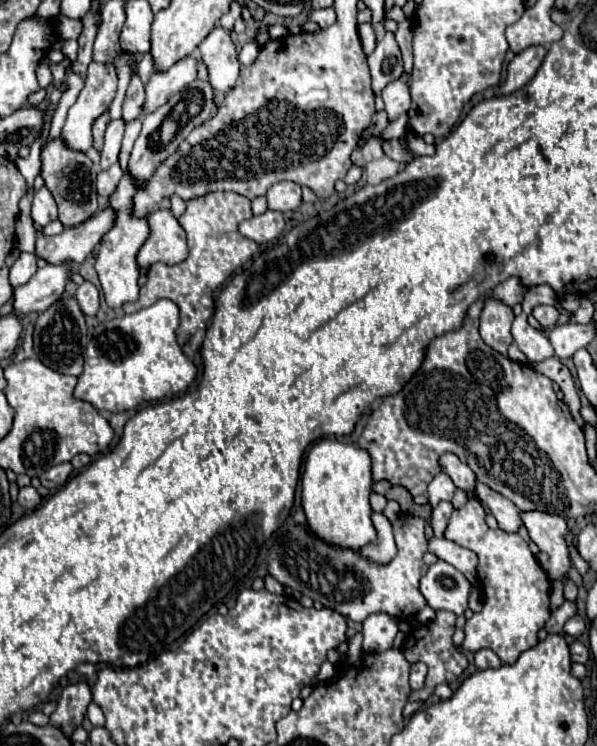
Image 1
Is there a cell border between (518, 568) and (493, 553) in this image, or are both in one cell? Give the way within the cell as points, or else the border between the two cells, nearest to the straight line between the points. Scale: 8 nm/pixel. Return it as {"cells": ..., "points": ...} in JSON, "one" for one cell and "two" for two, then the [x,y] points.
{"cells":"one","points":[[510,554]]}

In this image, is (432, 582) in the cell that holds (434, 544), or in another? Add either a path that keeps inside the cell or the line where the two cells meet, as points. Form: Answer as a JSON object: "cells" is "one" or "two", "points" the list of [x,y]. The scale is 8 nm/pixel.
{"cells":"two","points":[[439,560],[453,565],[474,586]]}

